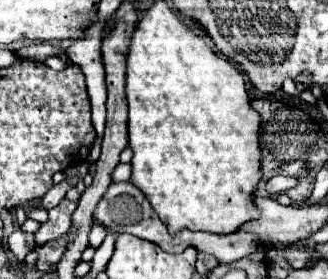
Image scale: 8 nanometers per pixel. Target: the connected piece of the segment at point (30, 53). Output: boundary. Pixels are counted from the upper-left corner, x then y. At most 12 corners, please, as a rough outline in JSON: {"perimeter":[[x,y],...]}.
{"perimeter":[[34,43],[22,47],[22,59],[44,61],[46,57],[60,57],[68,61],[64,49],[50,43]]}

